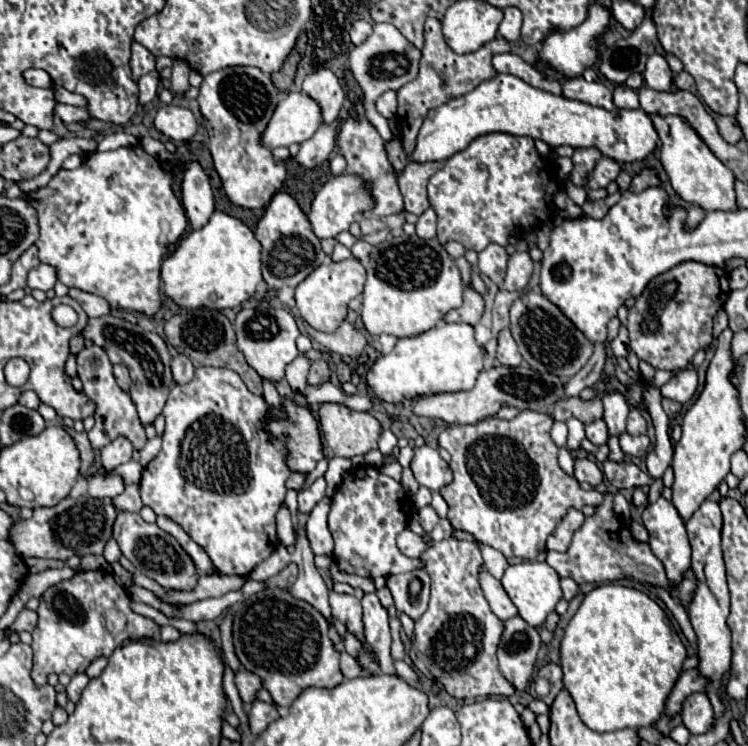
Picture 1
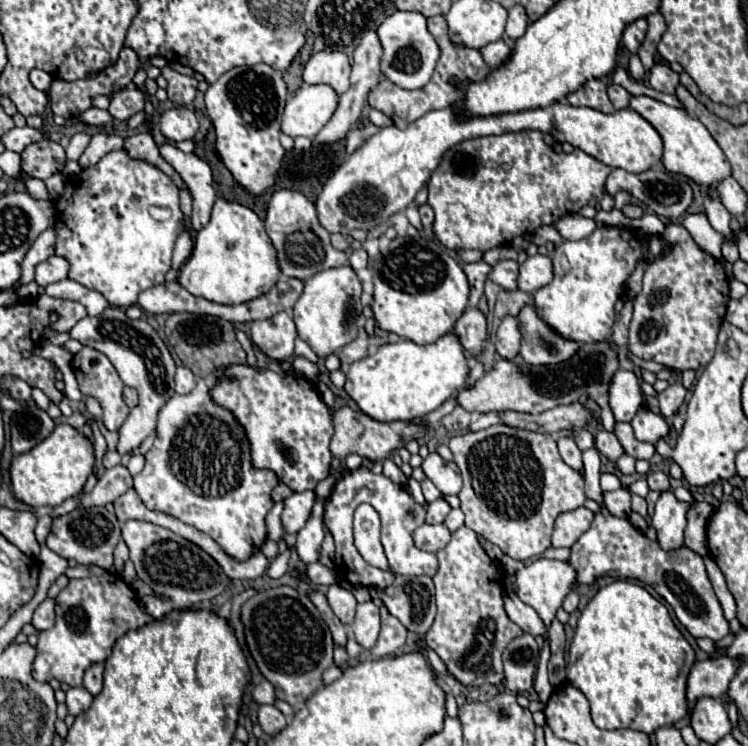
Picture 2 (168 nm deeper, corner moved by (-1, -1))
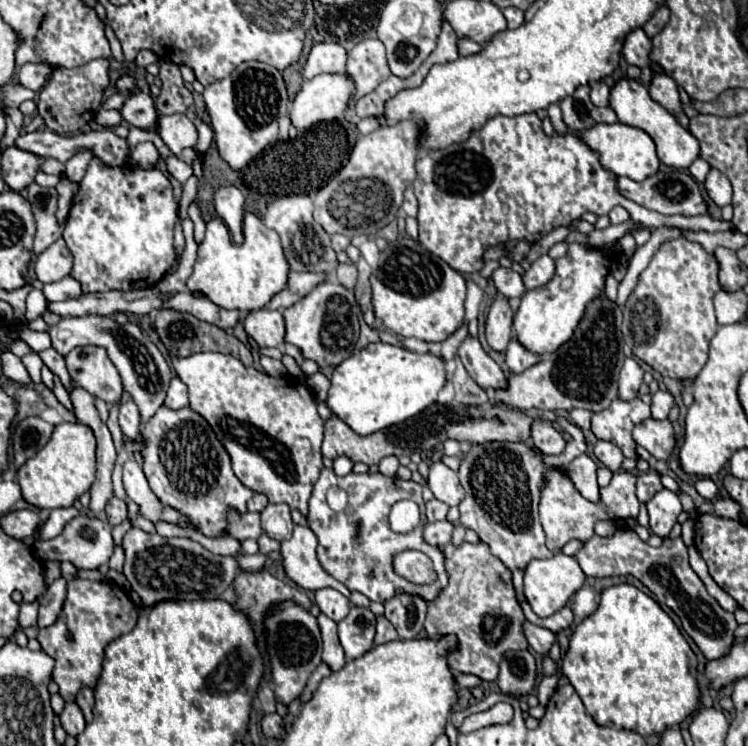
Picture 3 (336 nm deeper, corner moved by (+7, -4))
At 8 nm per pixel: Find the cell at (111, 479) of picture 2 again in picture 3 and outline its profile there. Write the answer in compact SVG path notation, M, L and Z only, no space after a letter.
M74 506L52 510L50 516L48 516L48 520L46 520L46 524L44 524L40 530L36 530L34 538L36 538L36 540L50 540L50 538L58 536L58 534L62 532L64 524L70 522L70 520L72 520L74 516L78 516L78 514L80 514L80 510L76 510Z

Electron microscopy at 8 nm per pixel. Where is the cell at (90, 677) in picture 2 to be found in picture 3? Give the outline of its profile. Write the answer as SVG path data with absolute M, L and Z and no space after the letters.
M82 686L78 696L76 696L76 704L82 708L86 720L90 722L90 716L92 716L92 706L94 706L94 694L92 694L92 688L88 686Z

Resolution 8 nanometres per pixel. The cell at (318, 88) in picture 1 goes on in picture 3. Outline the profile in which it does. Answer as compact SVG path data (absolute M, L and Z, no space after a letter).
M320 42L312 46L302 70L302 78L310 80L318 74L344 74L344 66L346 50L336 42Z

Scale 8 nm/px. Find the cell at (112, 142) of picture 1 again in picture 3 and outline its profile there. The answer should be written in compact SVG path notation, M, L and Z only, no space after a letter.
M82 150L82 152L78 152L76 156L72 156L68 162L66 162L66 172L64 172L64 176L68 178L68 180L72 180L72 182L80 182L82 180L82 176L84 176L84 172L86 172L86 166L88 166L88 162L92 160L92 152L90 150Z

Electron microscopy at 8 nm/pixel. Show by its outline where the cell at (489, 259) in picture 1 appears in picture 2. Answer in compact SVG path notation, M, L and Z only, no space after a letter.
M498 261L490 273L490 279L498 283L502 289L516 291L518 289L518 263L516 261Z

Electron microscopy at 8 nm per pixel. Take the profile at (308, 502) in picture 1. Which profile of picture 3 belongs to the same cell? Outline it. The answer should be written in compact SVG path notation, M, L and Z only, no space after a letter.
M268 504L262 510L262 530L282 542L290 538L290 532L294 528L294 522L290 518L290 506L288 504Z

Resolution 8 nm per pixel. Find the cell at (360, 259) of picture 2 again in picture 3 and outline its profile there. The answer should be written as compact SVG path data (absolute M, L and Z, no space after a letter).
M346 262L346 264L340 264L340 266L338 266L336 278L338 278L338 282L344 284L348 290L354 288L354 284L356 284L356 276L358 276L358 272L356 272L356 266L354 266L352 262Z

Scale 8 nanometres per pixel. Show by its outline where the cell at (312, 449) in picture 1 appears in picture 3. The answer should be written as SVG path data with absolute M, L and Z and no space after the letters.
M202 352L188 358L172 358L172 362L178 378L188 386L190 408L208 420L220 442L226 446L232 458L232 470L240 478L240 482L254 492L266 494L274 504L284 502L290 508L306 514L314 480L318 480L318 474L324 466L320 454L324 420L316 410L316 400L308 386L292 376L272 378L266 372L258 372L252 366L248 368L240 360L220 352Z

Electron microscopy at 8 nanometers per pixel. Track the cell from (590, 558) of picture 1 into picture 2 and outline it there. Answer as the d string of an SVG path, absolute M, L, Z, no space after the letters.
M596 449L584 451L584 479L586 479L586 497L594 499L602 505L602 513L596 515L592 527L572 545L570 563L578 573L580 583L594 583L598 577L618 577L618 579L638 579L650 585L662 599L666 599L678 621L690 631L692 637L708 637L712 641L720 641L730 633L730 623L726 621L720 601L714 595L712 583L708 583L708 575L702 563L702 557L688 547L680 547L676 551L664 551L656 541L650 541L644 533L640 533L628 519L614 517L606 511L602 503L600 489L600 453Z

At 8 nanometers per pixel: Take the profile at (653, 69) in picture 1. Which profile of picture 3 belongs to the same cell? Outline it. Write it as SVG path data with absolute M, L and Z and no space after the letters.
M656 74L650 84L650 96L660 102L668 112L678 114L680 112L680 96L678 96L678 86L668 74Z

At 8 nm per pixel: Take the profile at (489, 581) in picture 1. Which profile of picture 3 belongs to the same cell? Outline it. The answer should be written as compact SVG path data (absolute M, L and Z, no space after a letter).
M528 620L522 624L522 628L524 628L524 636L526 636L528 644L530 644L538 654L544 654L544 656L546 656L548 650L550 650L550 646L552 646L554 640L556 640L556 634L550 632L548 628L536 626L536 624L528 622Z

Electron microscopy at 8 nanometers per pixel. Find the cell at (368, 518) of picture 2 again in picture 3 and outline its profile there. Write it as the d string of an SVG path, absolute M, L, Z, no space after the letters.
M400 592L394 598L386 600L384 608L386 608L384 616L392 622L402 640L412 640L422 632L426 618L424 598Z

